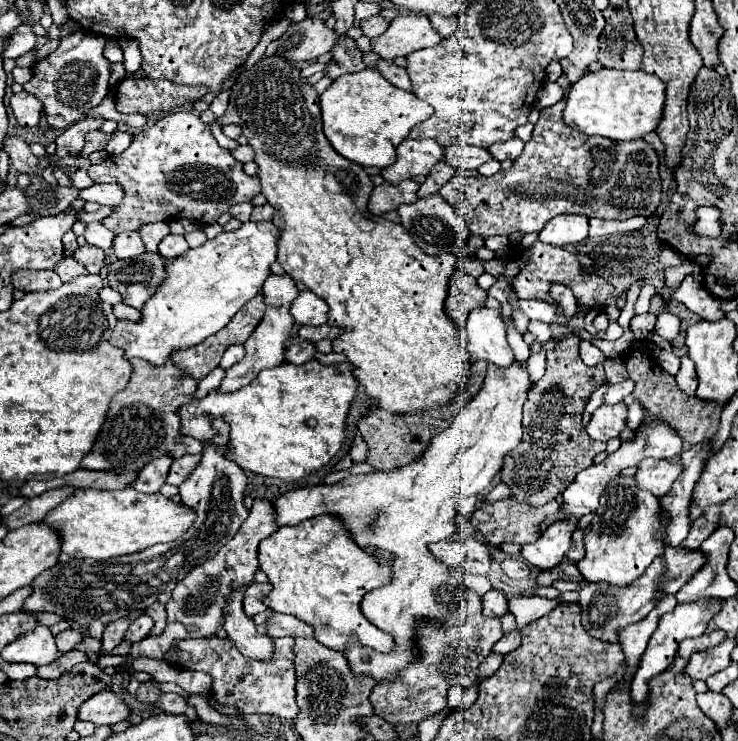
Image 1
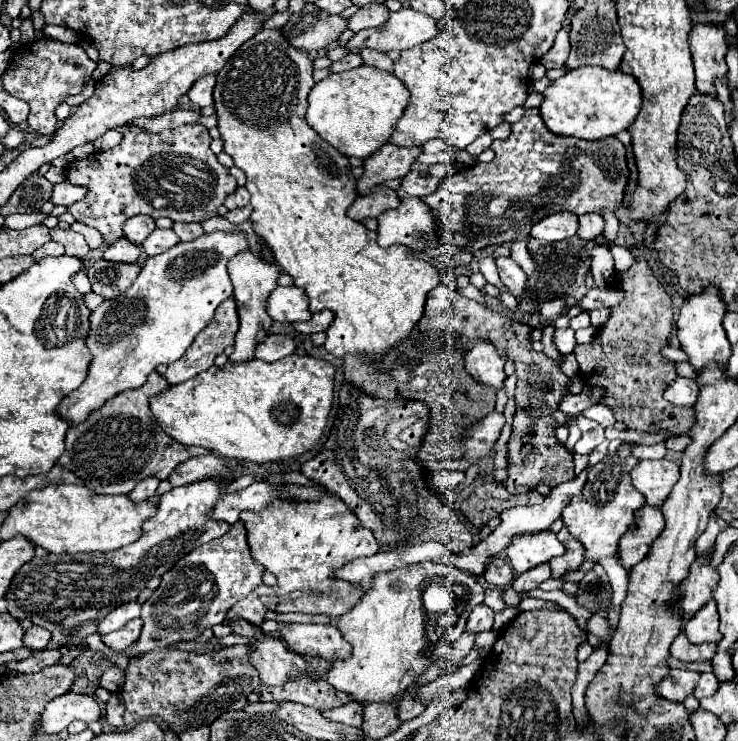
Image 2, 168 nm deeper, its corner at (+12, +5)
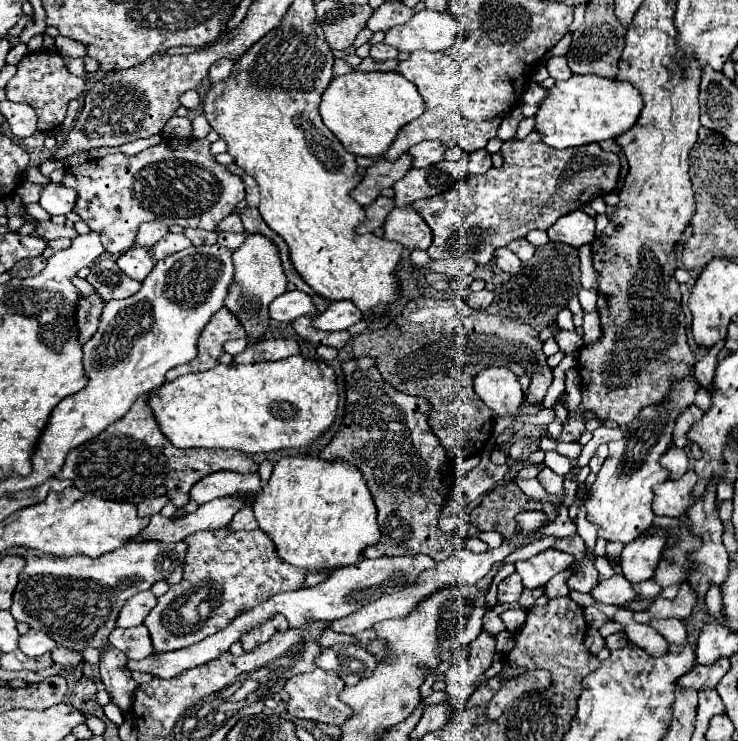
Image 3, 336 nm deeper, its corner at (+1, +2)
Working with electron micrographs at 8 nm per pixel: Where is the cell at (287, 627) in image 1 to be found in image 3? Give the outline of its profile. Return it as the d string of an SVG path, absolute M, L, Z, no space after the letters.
M341 644L323 648L315 658L315 664L323 670L333 670L345 684L357 684L363 676L371 676L375 670L375 656L363 650L359 644Z

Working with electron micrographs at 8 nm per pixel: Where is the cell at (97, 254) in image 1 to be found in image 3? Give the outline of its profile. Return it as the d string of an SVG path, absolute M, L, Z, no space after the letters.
M41 220L35 234L43 240L55 240L55 238L69 238L75 240L79 234L75 228L69 228L65 224L53 224L51 220Z

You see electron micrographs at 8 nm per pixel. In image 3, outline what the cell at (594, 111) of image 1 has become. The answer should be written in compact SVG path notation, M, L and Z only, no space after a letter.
M573 74L569 80L555 82L555 86L549 90L549 96L541 102L539 112L535 114L535 130L541 132L543 142L547 146L571 148L601 142L627 132L635 126L635 120L639 118L641 110L643 98L635 86L599 74Z

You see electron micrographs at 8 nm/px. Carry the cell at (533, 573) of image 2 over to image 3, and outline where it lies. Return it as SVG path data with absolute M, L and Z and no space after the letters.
M525 588L523 594L521 594L521 598L519 598L519 604L525 606L525 608L531 608L531 606L535 604L535 600L537 600L539 596L543 596L543 594L545 594L545 588L535 588L535 590Z

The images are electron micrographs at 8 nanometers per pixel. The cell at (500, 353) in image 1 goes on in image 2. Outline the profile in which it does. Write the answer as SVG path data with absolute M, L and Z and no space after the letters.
M478 341L472 351L466 353L466 371L474 381L488 385L494 391L504 387L504 361L488 341Z

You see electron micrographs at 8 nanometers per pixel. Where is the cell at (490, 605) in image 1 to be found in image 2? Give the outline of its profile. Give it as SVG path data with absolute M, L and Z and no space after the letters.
M482 603L482 605L478 605L478 607L470 613L468 623L466 623L466 631L468 631L468 633L488 631L488 629L492 629L492 621L494 621L494 611Z

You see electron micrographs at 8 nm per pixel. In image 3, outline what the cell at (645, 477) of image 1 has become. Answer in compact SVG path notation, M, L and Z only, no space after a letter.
M687 470L677 480L665 480L653 488L653 512L655 516L683 516L689 508L691 488L695 486L697 476L693 470Z

